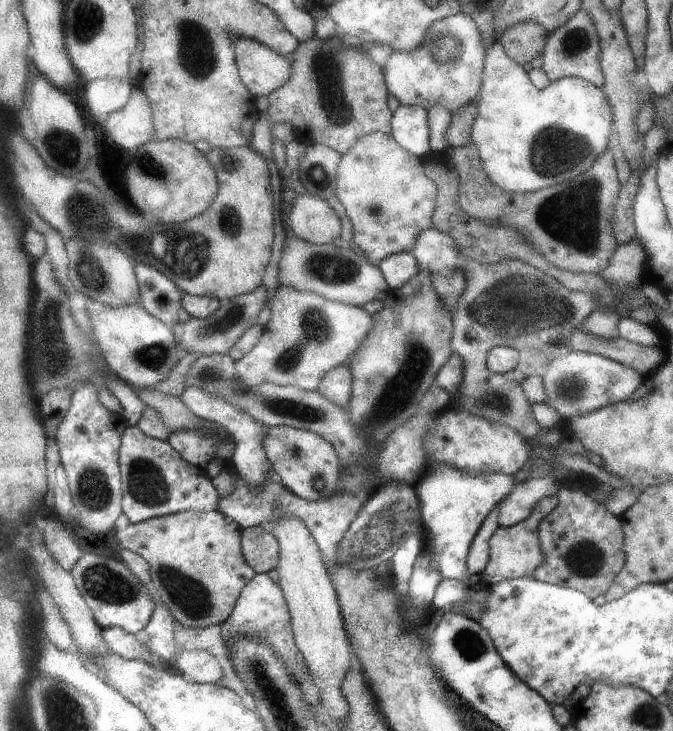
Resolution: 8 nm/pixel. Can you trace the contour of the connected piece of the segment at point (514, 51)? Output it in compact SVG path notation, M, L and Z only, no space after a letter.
M526 22L504 32L498 42L506 50L508 57L523 66L532 63L534 58L543 52L547 38L546 30L540 24Z

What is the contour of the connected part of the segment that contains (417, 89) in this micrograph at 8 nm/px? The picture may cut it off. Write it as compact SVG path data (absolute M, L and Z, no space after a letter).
M456 14L455 16L448 16L446 18L437 20L427 30L424 41L422 42L422 46L420 46L418 50L412 53L394 52L392 56L388 58L386 66L384 66L384 81L387 82L388 92L390 92L392 96L396 96L396 98L400 100L401 105L419 105L424 108L427 108L428 106L430 106L430 104L436 104L437 106L441 105L442 107L445 107L450 113L460 110L461 108L467 106L469 103L476 102L479 96L479 92L482 90L483 63L487 57L485 50L486 48L484 46L482 36L479 32L479 28L475 24L475 21L472 20L470 16L463 14Z

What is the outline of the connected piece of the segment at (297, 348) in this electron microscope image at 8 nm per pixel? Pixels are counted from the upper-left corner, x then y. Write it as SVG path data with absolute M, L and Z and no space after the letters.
M284 283L278 285L268 308L271 320L260 341L235 362L235 372L246 388L269 383L317 391L325 375L337 367L348 365L375 327L373 316L362 307L330 301Z

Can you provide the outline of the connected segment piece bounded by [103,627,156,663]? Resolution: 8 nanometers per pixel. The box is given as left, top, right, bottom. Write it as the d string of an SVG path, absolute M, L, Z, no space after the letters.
M106 628L103 630L103 637L106 641L106 646L110 648L110 651L118 654L124 659L137 659L146 663L156 661L146 645L142 645L136 639L136 636L125 632L122 628Z

